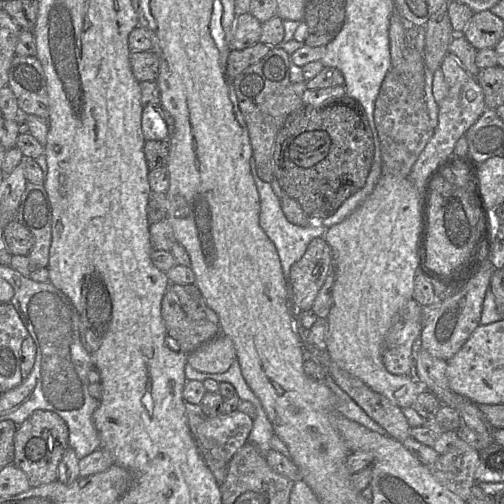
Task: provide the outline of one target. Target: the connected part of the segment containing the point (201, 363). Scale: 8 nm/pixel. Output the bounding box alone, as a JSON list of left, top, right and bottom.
[187,334,236,374]

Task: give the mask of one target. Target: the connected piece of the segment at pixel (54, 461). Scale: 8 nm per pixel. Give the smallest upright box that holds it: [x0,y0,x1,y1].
[14,410,69,487]

